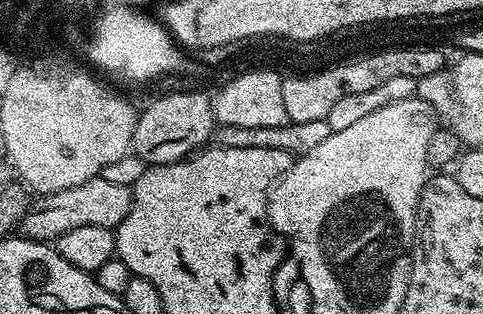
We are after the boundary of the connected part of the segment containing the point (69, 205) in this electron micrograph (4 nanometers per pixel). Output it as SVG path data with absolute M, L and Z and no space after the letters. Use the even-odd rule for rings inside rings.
M104 175L96 176L94 180L79 182L79 186L64 188L58 192L50 192L42 195L41 200L36 201L35 207L22 217L19 227L20 235L42 242L56 242L67 230L76 230L79 226L103 226L104 228L116 229L123 222L133 205L133 194L128 183L120 184L117 180L105 180Z

